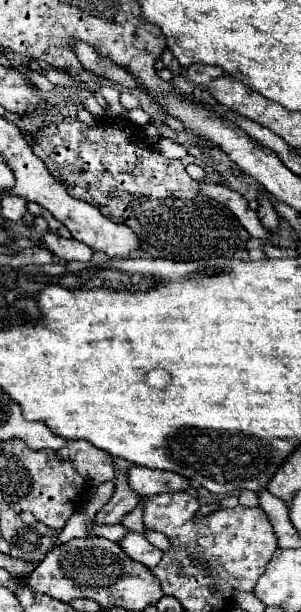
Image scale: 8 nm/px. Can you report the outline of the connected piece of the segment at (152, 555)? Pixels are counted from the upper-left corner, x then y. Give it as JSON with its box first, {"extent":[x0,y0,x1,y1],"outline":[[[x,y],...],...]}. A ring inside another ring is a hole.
{"extent":[120,532,162,570],"outline":[[[128,532],[126,538],[120,542],[120,546],[130,558],[148,566],[150,570],[154,570],[154,566],[158,566],[158,560],[162,558],[162,550],[152,546],[142,534],[136,534],[136,532]]]}

